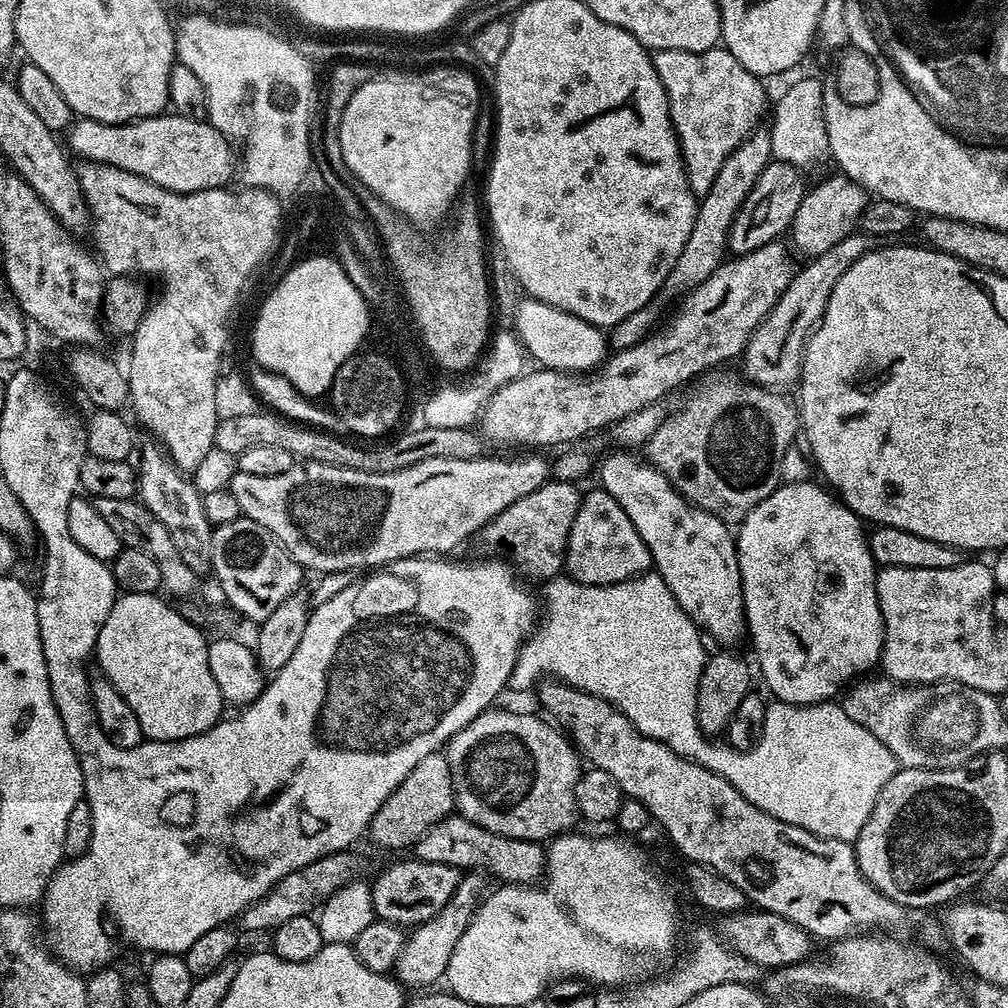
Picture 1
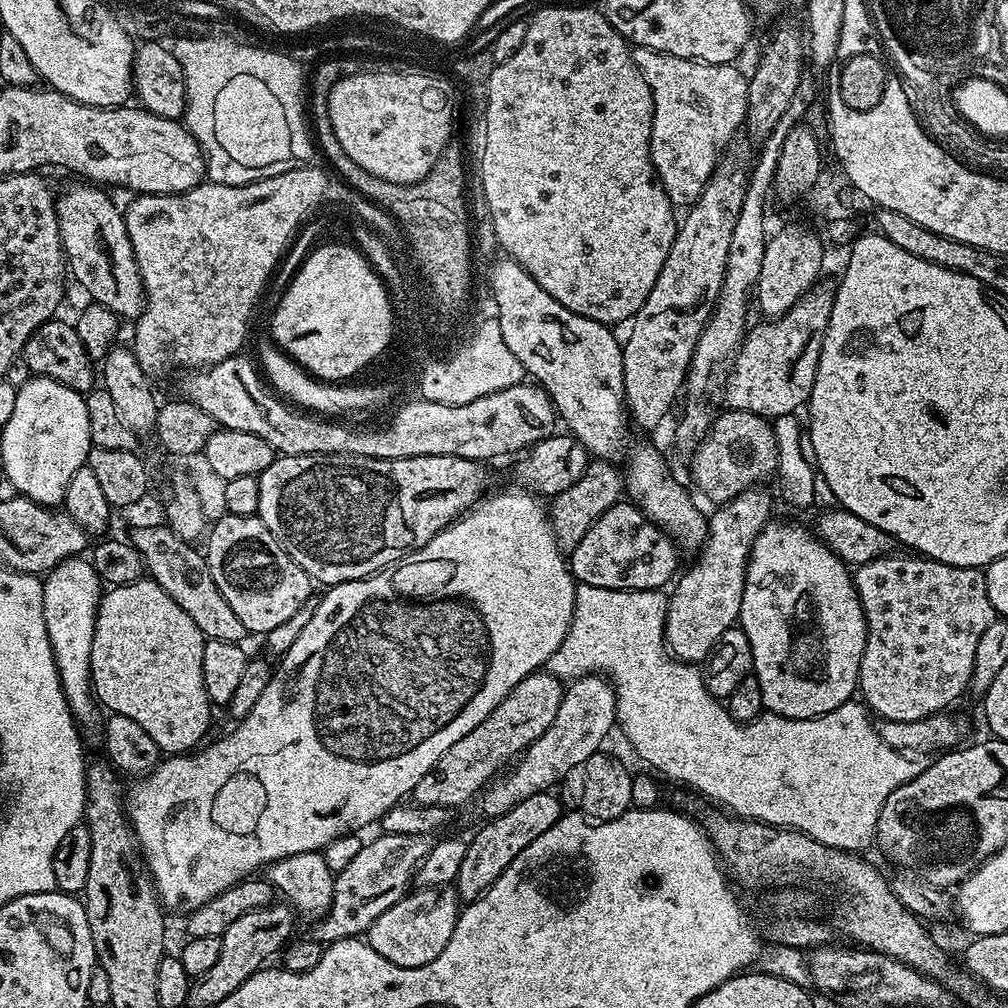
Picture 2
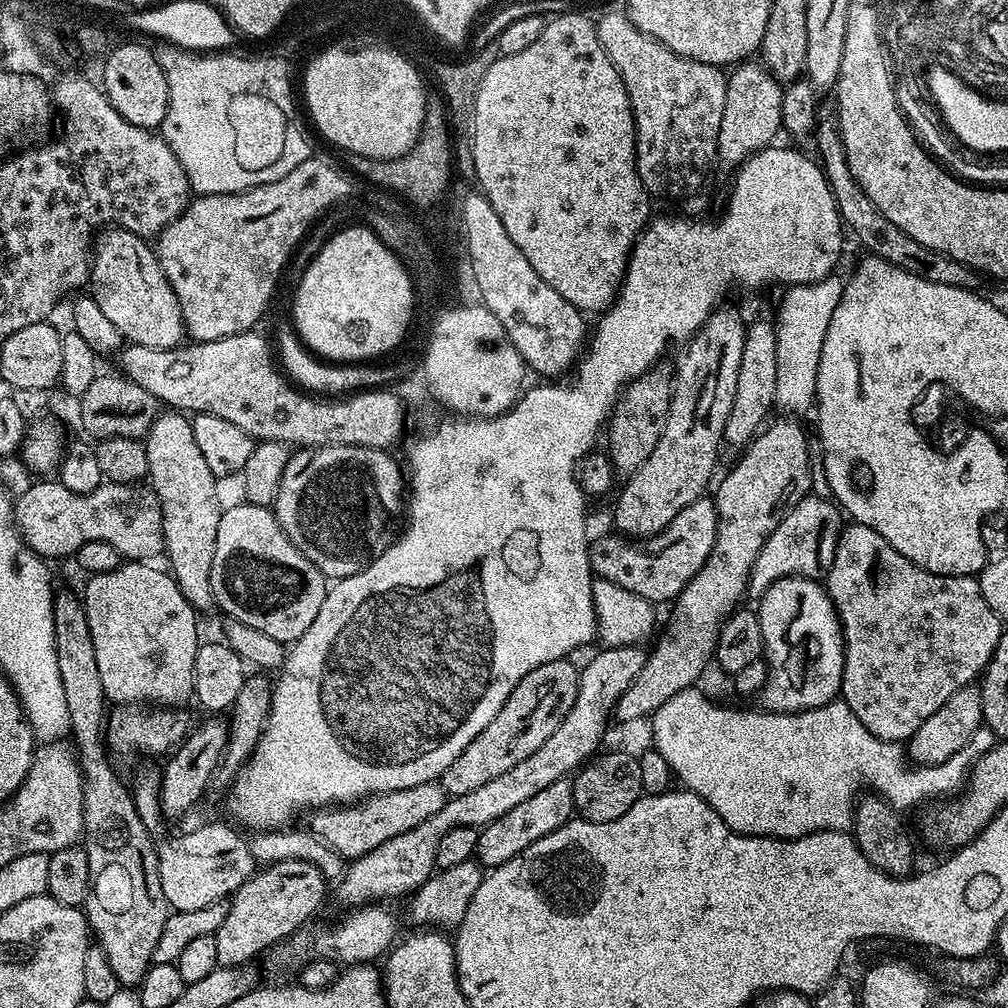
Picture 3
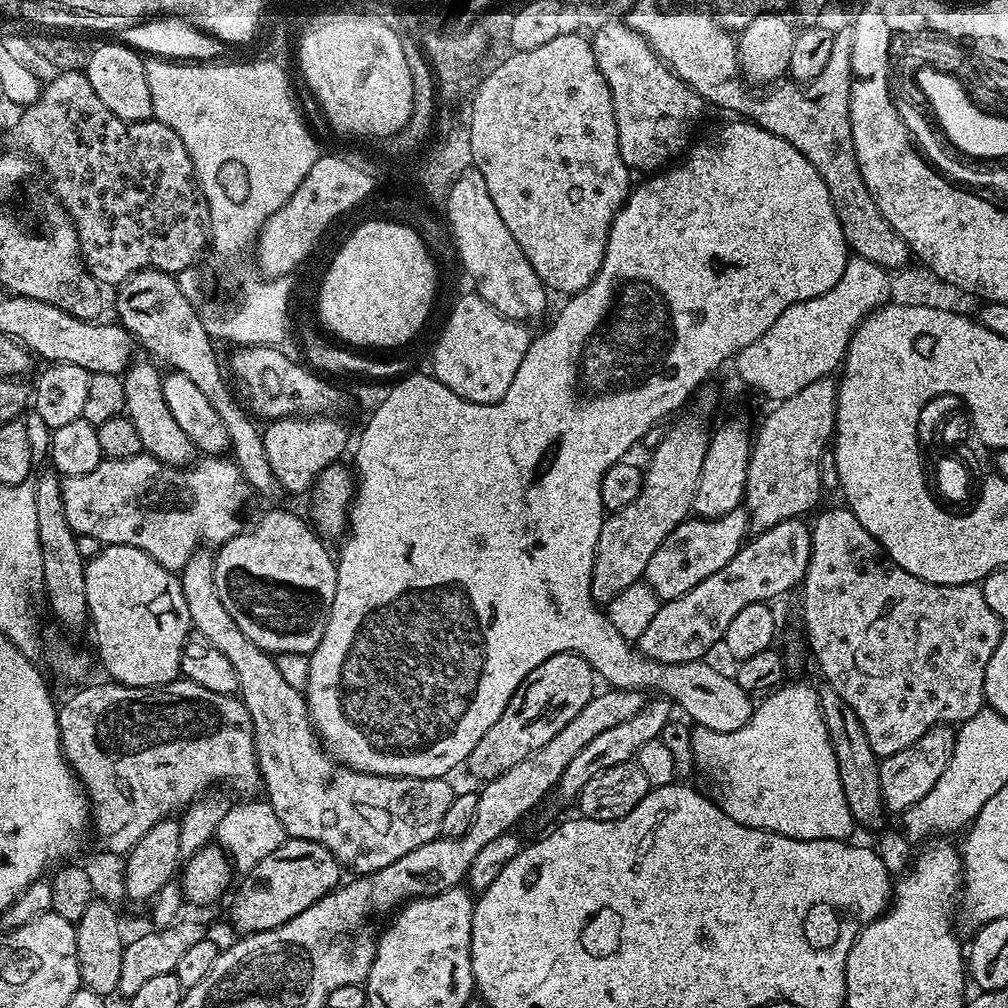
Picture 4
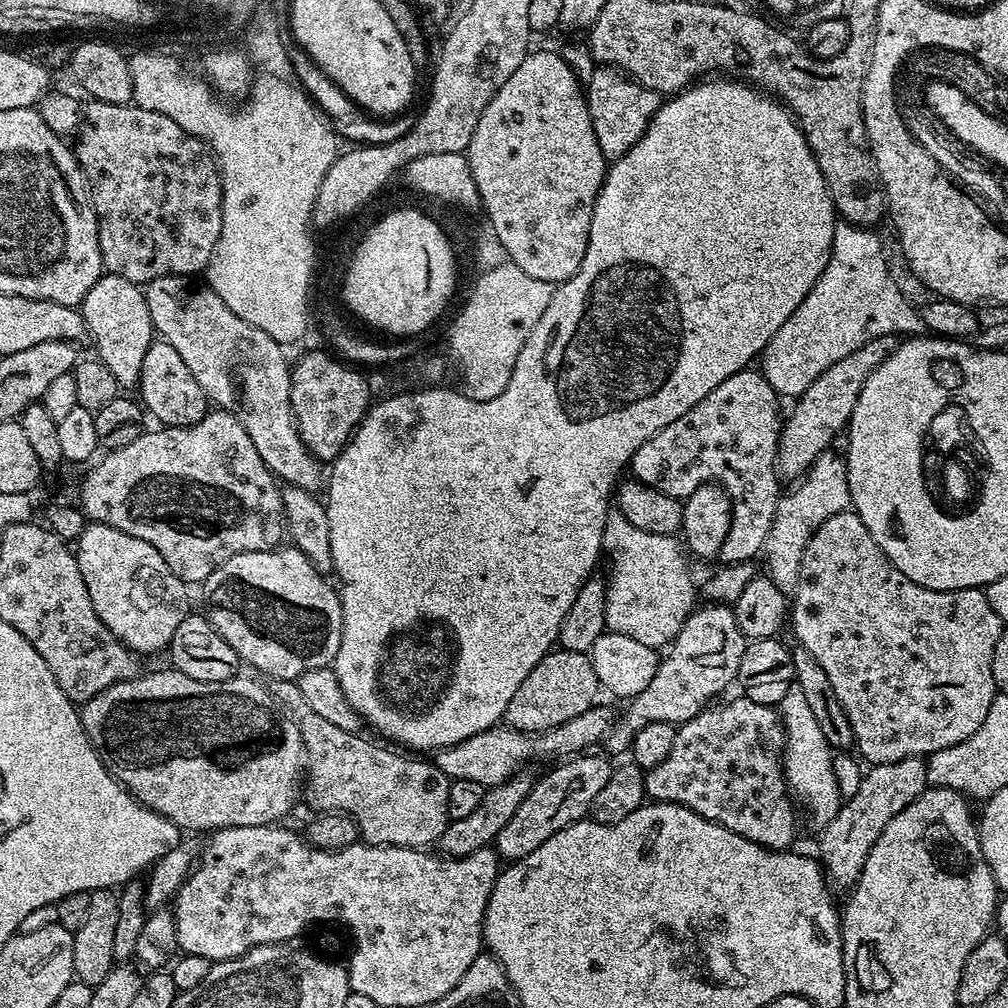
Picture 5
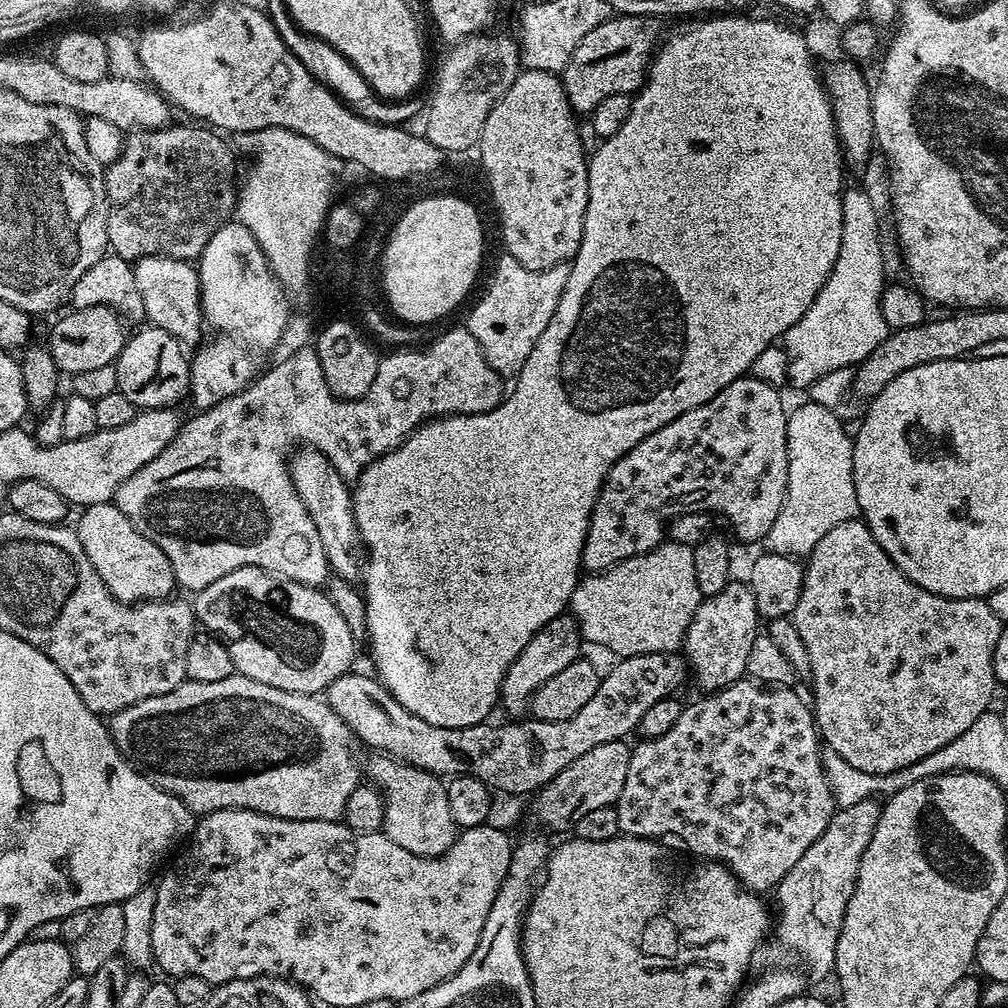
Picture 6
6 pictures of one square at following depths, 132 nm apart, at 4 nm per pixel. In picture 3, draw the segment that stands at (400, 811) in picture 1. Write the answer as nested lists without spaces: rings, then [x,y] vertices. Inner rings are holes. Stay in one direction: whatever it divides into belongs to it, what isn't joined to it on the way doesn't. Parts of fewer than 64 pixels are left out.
[[[565,658],[539,664],[516,683],[510,698],[506,698],[502,710],[498,710],[490,726],[486,726],[486,730],[482,730],[482,734],[478,734],[478,738],[474,738],[474,742],[470,742],[470,746],[466,746],[466,750],[462,750],[462,754],[454,758],[454,762],[450,762],[450,766],[440,776],[438,783],[449,797],[470,794],[470,790],[478,790],[478,786],[498,778],[498,774],[506,774],[506,770],[530,758],[530,754],[534,754],[534,750],[538,750],[538,746],[542,746],[542,742],[546,742],[546,738],[550,738],[554,730],[558,730],[558,726],[574,706],[574,698],[578,694],[580,673],[577,665],[572,665],[572,662],[571,659]]]

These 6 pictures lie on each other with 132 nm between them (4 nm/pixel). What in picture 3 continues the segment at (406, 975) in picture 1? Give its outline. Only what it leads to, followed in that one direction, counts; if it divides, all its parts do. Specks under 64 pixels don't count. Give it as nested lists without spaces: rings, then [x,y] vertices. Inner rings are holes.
[[[564,780],[554,782],[550,786],[546,786],[546,790],[538,790],[538,794],[526,798],[526,802],[518,802],[518,806],[514,806],[514,810],[506,810],[506,814],[502,814],[494,822],[485,824],[483,828],[479,829],[480,837],[475,859],[488,870],[502,866],[510,858],[514,858],[522,850],[526,850],[526,846],[530,846],[538,838],[567,824],[569,820],[573,819],[573,816],[571,783]]]

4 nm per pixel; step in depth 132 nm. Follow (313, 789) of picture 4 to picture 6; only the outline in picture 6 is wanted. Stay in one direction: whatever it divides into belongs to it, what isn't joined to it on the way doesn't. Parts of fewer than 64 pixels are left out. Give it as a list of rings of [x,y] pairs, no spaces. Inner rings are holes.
[[[376,754],[373,757],[366,764],[366,776],[384,797],[384,835],[390,838],[390,842],[402,846],[402,850],[410,850],[410,854],[441,856],[450,850],[458,829],[454,818],[450,818],[447,783],[425,768],[415,768],[400,760],[393,760],[387,754]]]

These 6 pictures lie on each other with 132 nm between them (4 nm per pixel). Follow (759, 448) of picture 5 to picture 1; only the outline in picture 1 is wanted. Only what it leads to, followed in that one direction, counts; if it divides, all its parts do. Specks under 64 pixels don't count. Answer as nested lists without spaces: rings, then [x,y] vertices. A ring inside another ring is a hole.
[[[593,487],[593,492],[585,491],[580,498],[580,509],[574,518],[574,526],[570,526],[568,539],[568,559],[566,561],[567,575],[579,584],[617,584],[623,580],[630,580],[652,568],[652,555],[646,550],[646,542],[634,530],[634,522],[626,518],[626,510],[618,506],[618,502],[603,488]]]

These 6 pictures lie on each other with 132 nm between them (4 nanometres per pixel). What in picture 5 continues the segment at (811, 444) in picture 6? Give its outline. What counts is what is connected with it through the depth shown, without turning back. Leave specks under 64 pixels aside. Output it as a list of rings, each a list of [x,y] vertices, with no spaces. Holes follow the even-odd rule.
[[[835,451],[820,453],[808,471],[804,473],[800,484],[793,492],[785,491],[776,501],[774,522],[770,522],[770,534],[766,534],[763,560],[768,562],[766,574],[785,594],[795,593],[798,586],[798,574],[802,570],[802,554],[806,550],[806,542],[826,522],[826,518],[834,518],[834,514],[849,511],[852,499],[848,485],[848,465],[843,455],[835,456]]]

